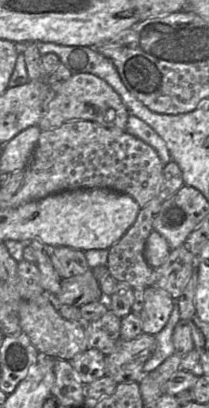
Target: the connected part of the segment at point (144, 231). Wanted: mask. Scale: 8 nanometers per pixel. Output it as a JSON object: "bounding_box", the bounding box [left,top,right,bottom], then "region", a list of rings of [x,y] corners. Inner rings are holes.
{"bounding_box":[108,197,163,289],"region":[[[157,197],[150,200],[139,210],[132,226],[108,249],[109,273],[116,281],[125,282],[133,289],[153,286],[154,269],[145,260],[144,247],[163,202]]]}

